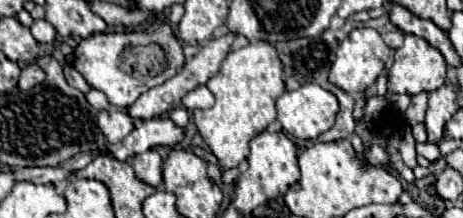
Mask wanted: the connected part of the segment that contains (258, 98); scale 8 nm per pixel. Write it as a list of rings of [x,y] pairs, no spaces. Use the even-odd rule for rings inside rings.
[[[256,41],[228,53],[220,71],[206,83],[214,93],[216,103],[210,109],[194,111],[194,125],[204,143],[216,155],[220,169],[238,167],[250,153],[250,139],[276,119],[276,99],[284,93],[282,75],[282,63],[278,61],[276,49],[266,41]]]

